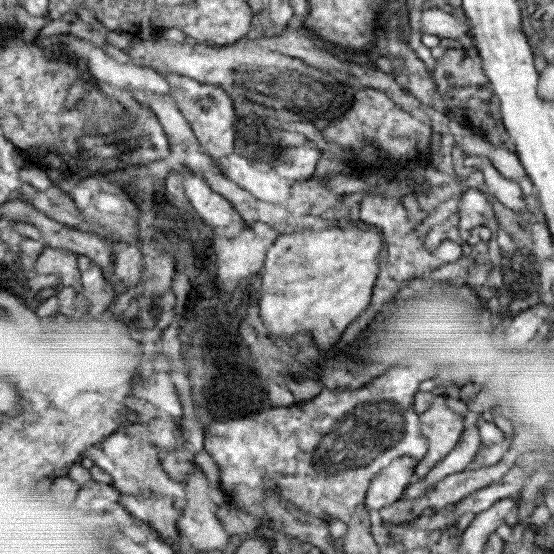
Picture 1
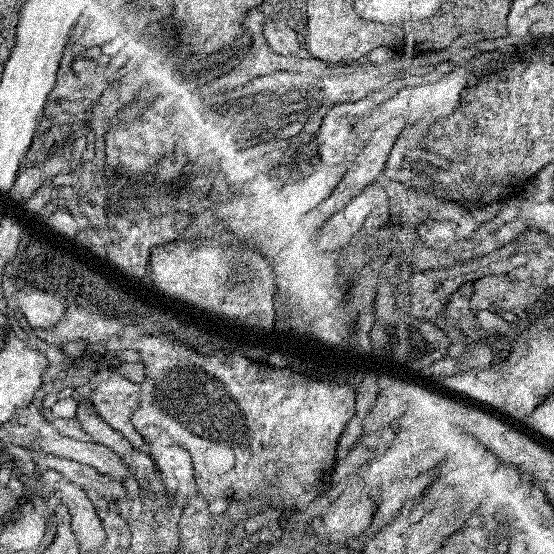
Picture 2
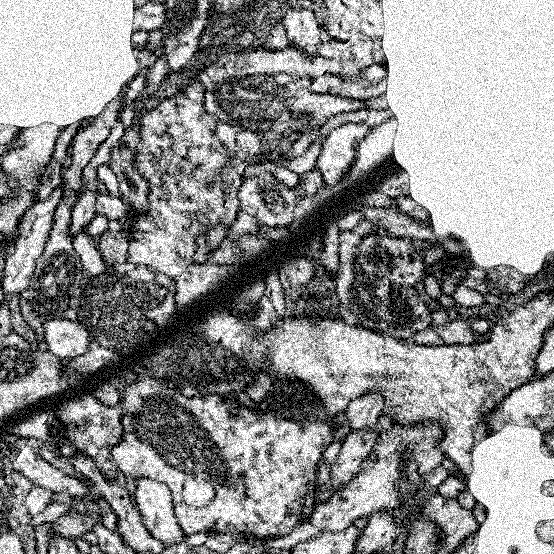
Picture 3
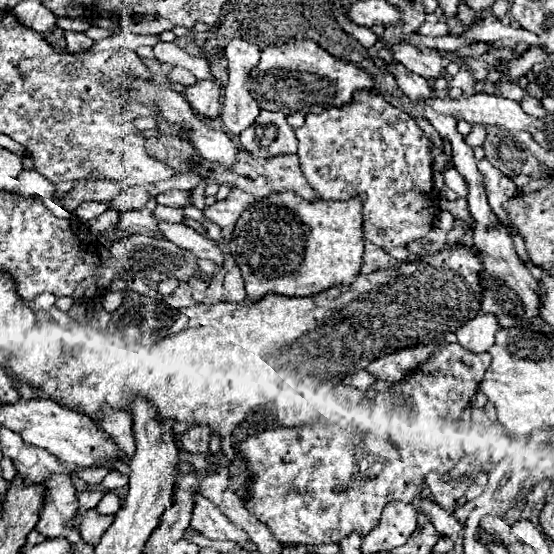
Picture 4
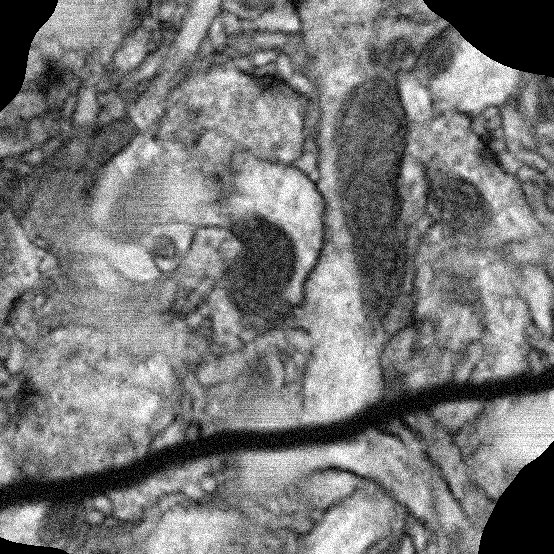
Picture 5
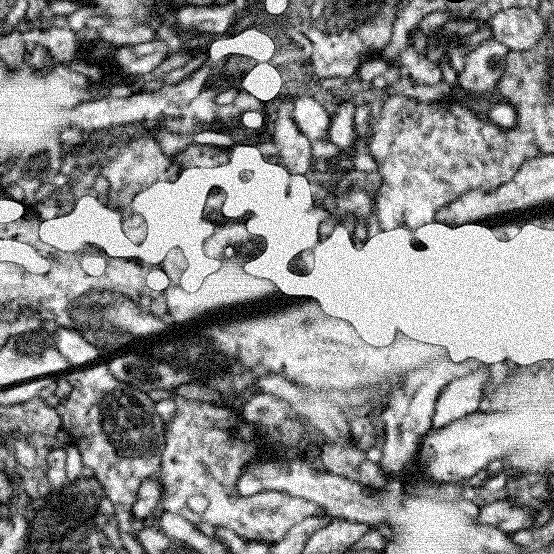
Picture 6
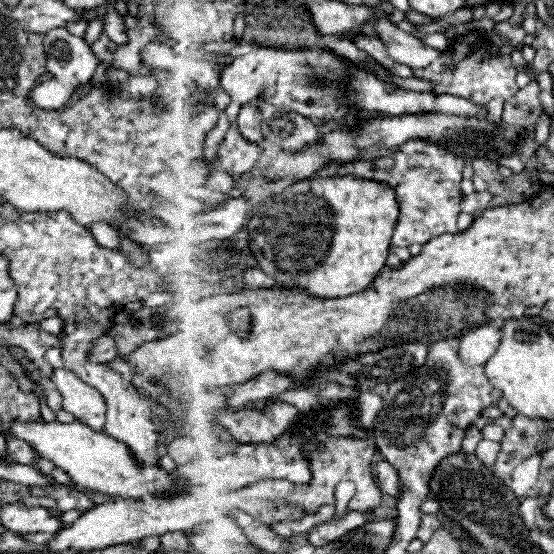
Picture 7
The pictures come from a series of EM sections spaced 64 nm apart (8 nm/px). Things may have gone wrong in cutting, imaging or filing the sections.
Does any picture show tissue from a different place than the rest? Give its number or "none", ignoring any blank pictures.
none

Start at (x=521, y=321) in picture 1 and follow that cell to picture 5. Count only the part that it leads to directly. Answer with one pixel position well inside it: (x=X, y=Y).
(x=416, y=96)

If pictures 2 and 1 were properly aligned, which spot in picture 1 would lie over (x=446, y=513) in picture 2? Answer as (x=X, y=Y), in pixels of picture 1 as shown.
(x=109, y=538)

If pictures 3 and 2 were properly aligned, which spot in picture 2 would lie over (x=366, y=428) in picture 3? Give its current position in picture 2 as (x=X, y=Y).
(x=392, y=394)

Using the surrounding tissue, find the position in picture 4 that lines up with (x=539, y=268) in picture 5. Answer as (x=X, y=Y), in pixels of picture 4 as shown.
(x=414, y=524)

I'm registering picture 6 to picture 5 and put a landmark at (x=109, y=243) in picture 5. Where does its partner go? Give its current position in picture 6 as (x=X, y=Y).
(x=281, y=116)

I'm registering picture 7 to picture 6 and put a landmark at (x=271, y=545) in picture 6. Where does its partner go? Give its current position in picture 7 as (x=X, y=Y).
(x=272, y=528)

